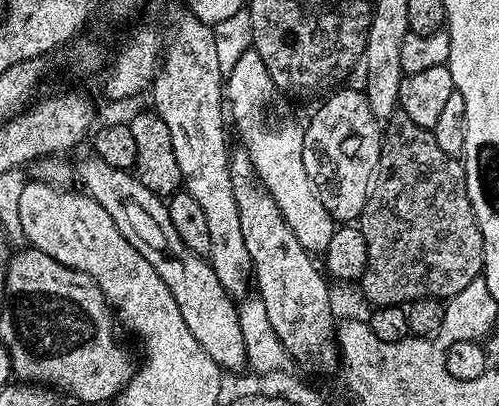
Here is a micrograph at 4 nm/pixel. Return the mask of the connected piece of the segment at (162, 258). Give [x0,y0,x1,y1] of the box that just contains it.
[74,154,248,370]

